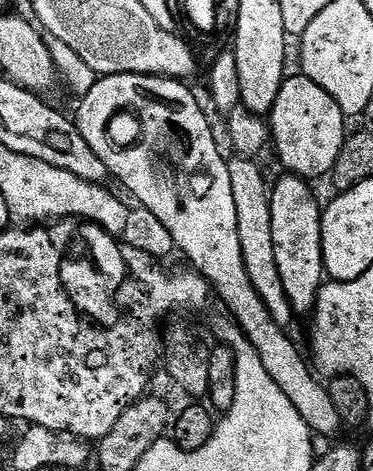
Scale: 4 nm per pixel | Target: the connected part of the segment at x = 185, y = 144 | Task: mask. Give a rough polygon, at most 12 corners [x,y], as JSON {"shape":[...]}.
{"shape":[[99,76],[73,119],[173,234],[316,437],[341,429],[249,282],[228,157],[181,80]]}

